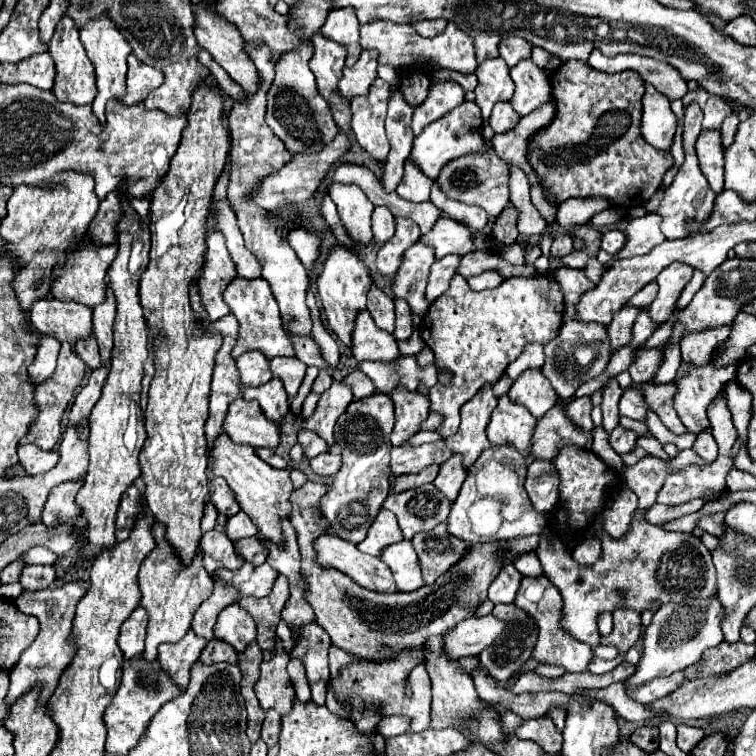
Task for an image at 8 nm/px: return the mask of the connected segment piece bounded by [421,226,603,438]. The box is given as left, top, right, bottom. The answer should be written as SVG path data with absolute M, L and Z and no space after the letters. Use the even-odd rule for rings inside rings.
M577 226L573 236L583 240L583 248L573 250L571 256L563 256L563 260L553 260L547 274L533 278L507 278L501 286L483 292L471 290L467 280L455 274L449 290L429 306L427 314L423 316L421 336L435 354L435 366L453 374L449 384L437 382L429 392L431 410L445 416L441 428L437 430L443 438L453 436L459 430L461 406L471 400L483 384L495 384L529 342L547 344L559 334L565 304L563 290L551 272L555 272L557 266L583 270L587 260L597 256L603 232L591 226Z

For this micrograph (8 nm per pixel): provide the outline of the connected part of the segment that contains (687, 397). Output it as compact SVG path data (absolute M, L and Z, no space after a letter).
M711 364L691 368L689 374L677 382L675 394L675 410L691 434L701 434L709 430L707 406L713 402L715 396L723 390L723 382L735 378L737 366L731 364L727 368L713 368Z

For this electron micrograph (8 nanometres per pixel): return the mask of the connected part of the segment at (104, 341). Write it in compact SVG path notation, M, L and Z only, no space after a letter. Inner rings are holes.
M107 288L107 300L93 308L93 330L95 330L95 338L97 338L97 344L99 344L99 350L101 350L103 364L111 358L115 310L117 310L115 296L113 296L111 288Z

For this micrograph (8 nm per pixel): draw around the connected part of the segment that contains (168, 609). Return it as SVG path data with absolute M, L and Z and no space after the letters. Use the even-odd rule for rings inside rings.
M163 524L153 526L153 536L157 540L155 550L143 560L139 570L139 588L141 588L141 606L149 614L149 628L147 628L147 644L143 658L155 660L157 646L161 642L177 642L185 636L191 626L193 614L197 608L211 596L213 580L209 572L203 568L201 554L187 568L179 568L179 560L175 560L175 552L171 552L171 544L167 544Z

